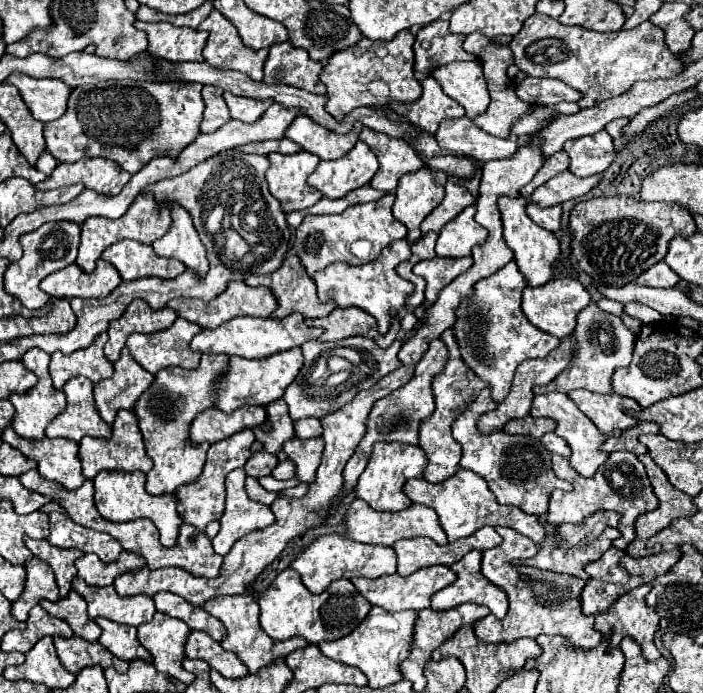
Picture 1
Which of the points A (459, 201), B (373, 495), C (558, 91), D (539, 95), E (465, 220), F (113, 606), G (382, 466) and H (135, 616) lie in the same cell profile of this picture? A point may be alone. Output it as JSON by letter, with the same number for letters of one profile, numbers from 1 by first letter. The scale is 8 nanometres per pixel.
{"A":1,"B":2,"C":3,"D":3,"E":4,"F":5,"G":2,"H":5}

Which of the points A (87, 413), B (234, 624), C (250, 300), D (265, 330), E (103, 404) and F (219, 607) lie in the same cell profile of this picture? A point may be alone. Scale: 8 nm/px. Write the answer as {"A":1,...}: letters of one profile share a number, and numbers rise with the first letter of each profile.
{"A":1,"B":2,"C":3,"D":4,"E":5,"F":2}

